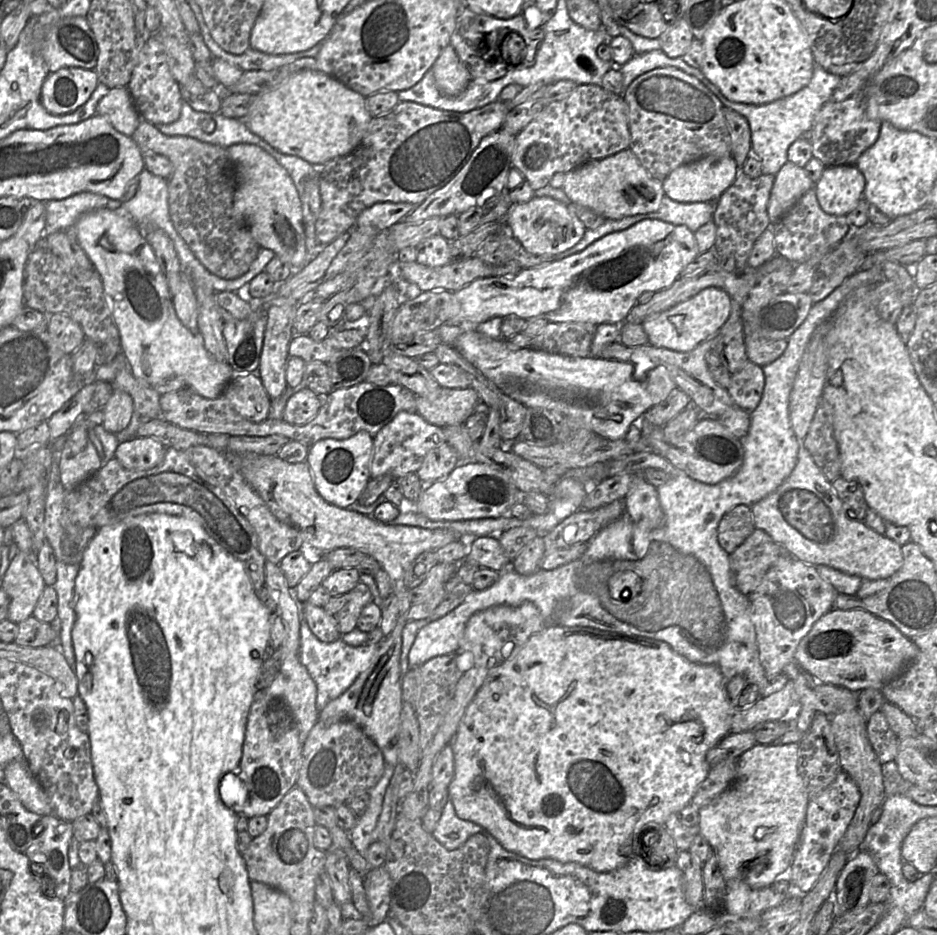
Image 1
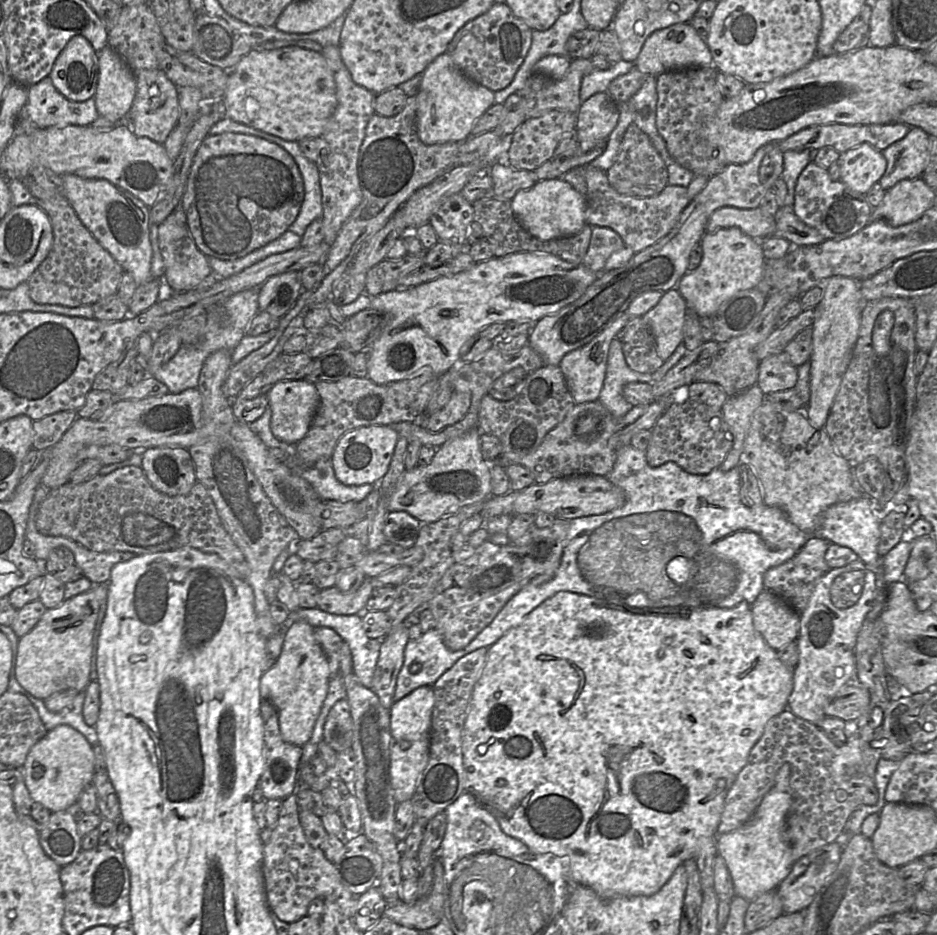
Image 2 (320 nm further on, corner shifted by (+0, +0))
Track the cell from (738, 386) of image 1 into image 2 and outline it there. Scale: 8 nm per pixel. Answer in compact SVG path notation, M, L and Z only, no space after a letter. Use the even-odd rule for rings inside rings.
M782 352L760 362L756 385L764 394L770 394L794 388L797 380L797 367L791 364L788 355Z

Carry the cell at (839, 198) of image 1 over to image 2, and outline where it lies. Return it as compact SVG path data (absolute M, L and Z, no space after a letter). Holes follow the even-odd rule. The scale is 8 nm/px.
M863 143L841 154L840 180L851 190L867 194L878 183L887 167L882 151Z

